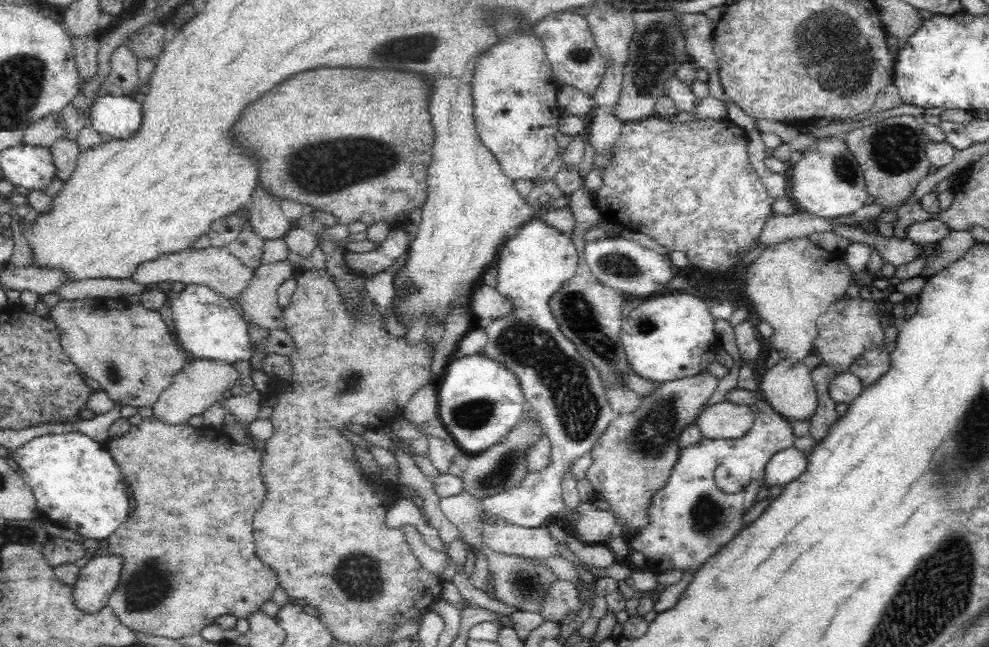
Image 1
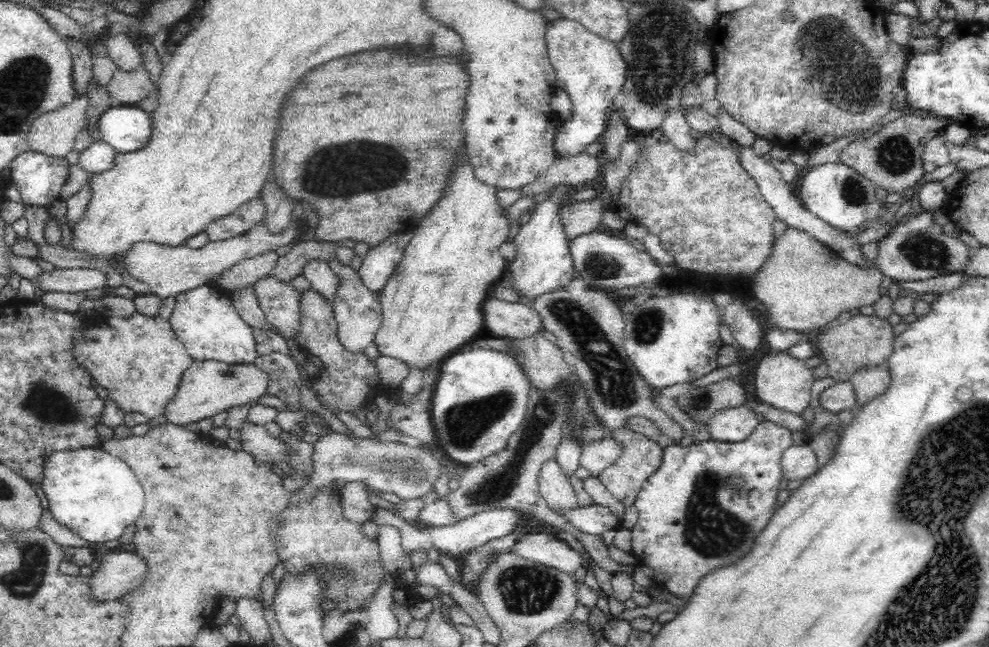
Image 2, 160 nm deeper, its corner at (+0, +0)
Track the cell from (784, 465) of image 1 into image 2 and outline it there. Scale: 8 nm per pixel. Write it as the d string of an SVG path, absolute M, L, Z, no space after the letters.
M808 444L789 446L779 460L781 478L800 480L813 475L818 468L817 456Z

